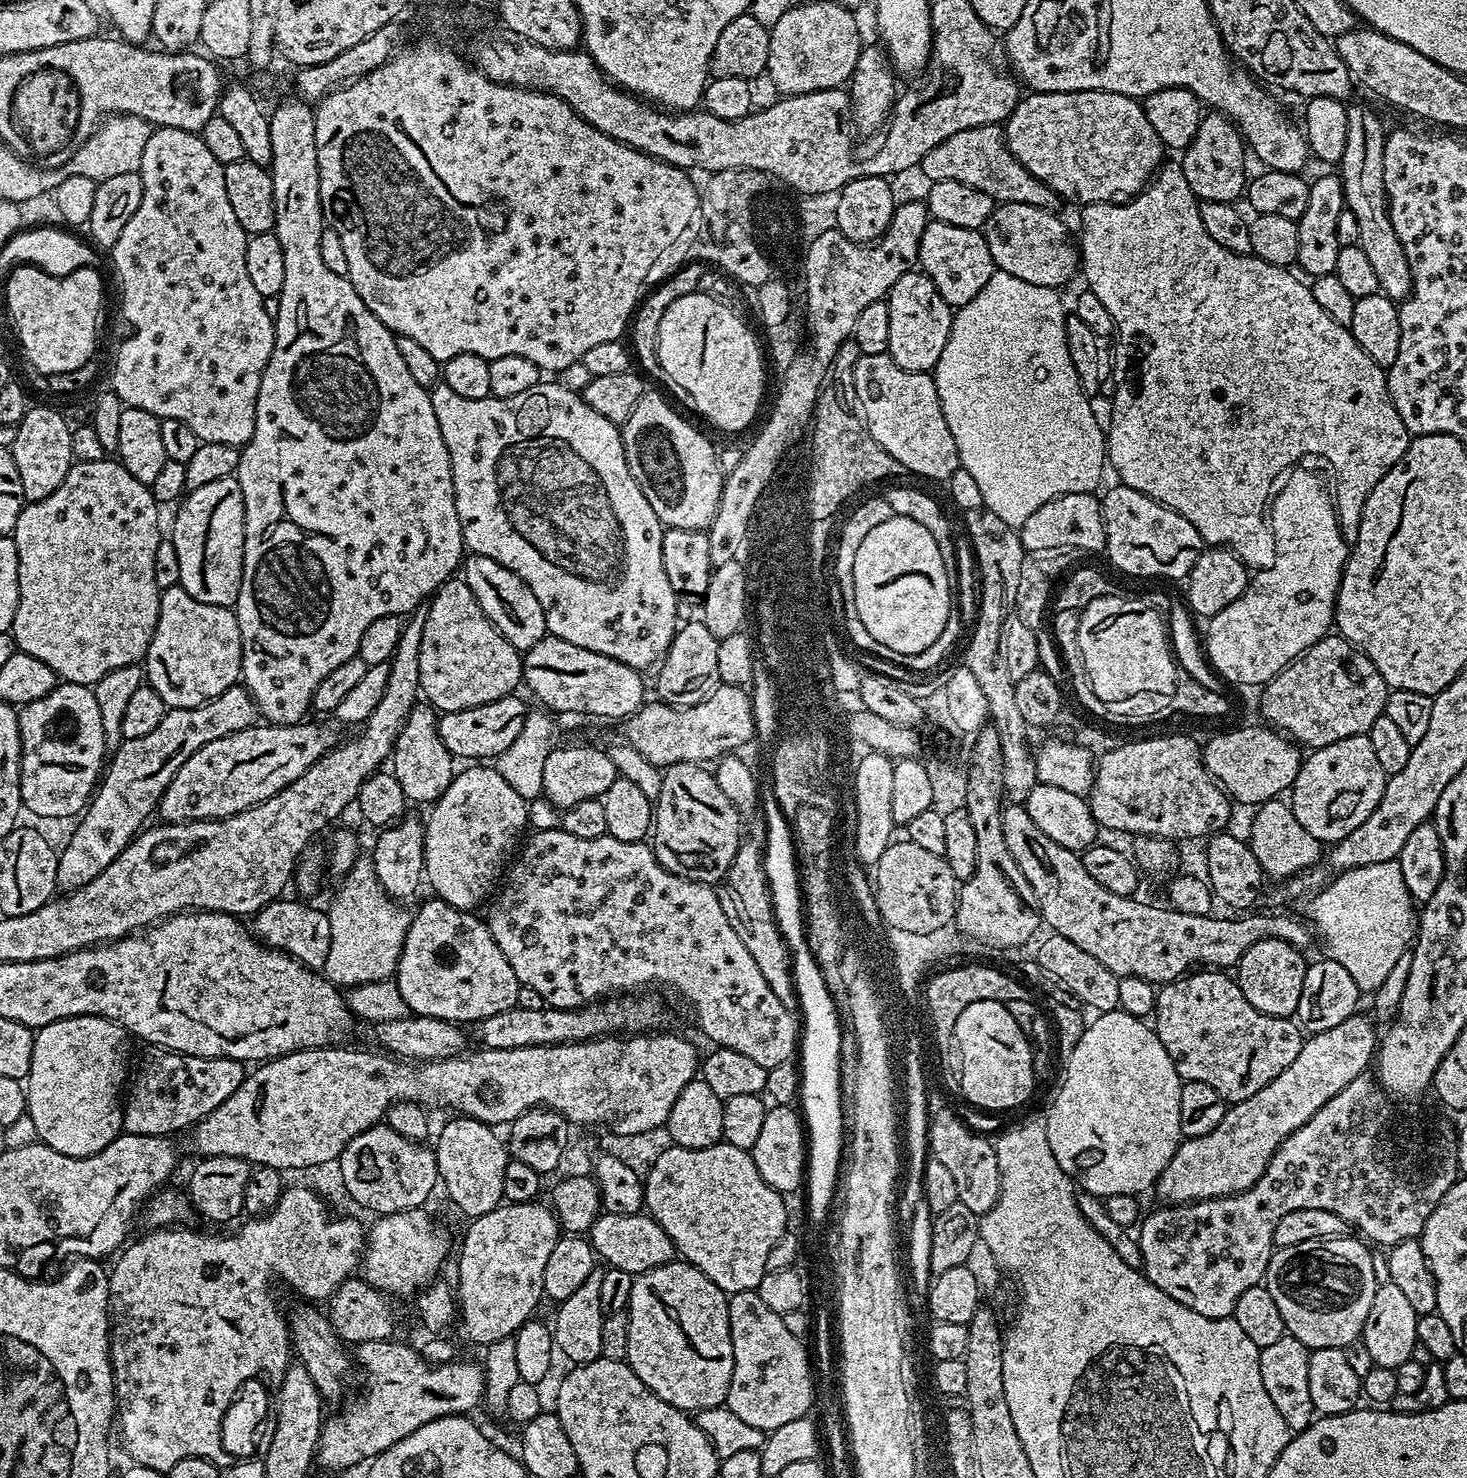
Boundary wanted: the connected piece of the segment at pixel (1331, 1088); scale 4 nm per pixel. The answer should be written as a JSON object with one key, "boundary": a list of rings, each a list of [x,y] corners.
{"boundary":[[[1357,1014],[1346,1018],[1344,1022],[1338,1022],[1338,1026],[1330,1026],[1330,1030],[1311,1033],[1305,1039],[1302,1050],[1298,1050],[1298,1058],[1294,1058],[1294,1062],[1290,1062],[1290,1066],[1286,1066],[1286,1070],[1282,1070],[1282,1074],[1274,1078],[1274,1082],[1262,1086],[1262,1090],[1258,1090],[1258,1094],[1250,1094],[1250,1098],[1235,1101],[1225,1111],[1222,1122],[1218,1122],[1214,1130],[1210,1130],[1210,1134],[1181,1139],[1174,1158],[1170,1158],[1154,1185],[1154,1192],[1164,1199],[1161,1201],[1175,1206],[1193,1200],[1213,1200],[1219,1196],[1245,1192],[1250,1186],[1254,1186],[1254,1182],[1262,1178],[1270,1158],[1274,1158],[1280,1148],[1280,1143],[1294,1134],[1294,1130],[1301,1128],[1315,1112],[1322,1110],[1322,1106],[1326,1106],[1326,1102],[1330,1102],[1334,1094],[1350,1086],[1354,1078],[1369,1071],[1370,1063],[1378,1051],[1377,1025],[1369,1020],[1363,1014]]]}

